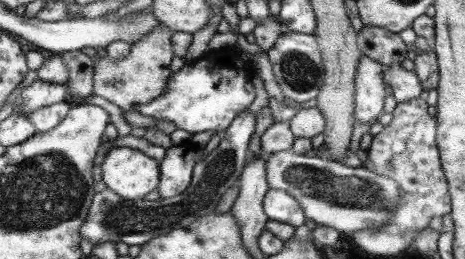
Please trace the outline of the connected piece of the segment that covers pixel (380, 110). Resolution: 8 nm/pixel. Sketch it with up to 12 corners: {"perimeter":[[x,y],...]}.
{"perimeter":[[363,55],[355,119],[377,123],[384,113],[383,66]]}

